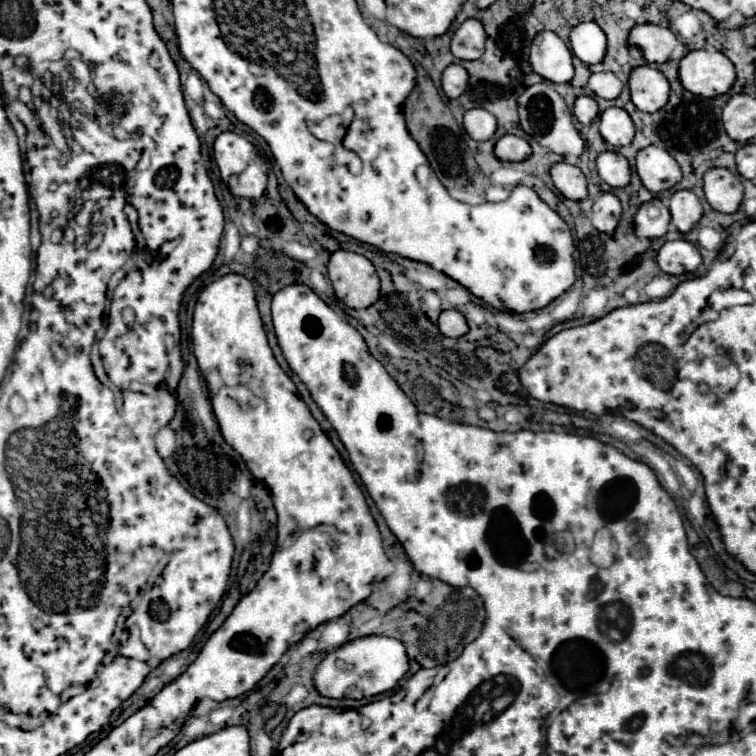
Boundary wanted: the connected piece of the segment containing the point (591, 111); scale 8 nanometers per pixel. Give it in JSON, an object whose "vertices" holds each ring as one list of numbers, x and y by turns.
{"vertices":[[585,95,583,97,577,97,575,107,573,107,573,113,579,119,579,123,591,125,597,119,597,115,599,115,597,101,593,97,585,97]]}

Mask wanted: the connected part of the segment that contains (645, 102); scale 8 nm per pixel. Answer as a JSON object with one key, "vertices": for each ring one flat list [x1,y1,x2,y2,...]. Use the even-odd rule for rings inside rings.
{"vertices":[[641,65,633,69,629,89,635,107,645,113,655,113,663,109,663,105,667,105,669,101,669,81,659,69,651,65]]}

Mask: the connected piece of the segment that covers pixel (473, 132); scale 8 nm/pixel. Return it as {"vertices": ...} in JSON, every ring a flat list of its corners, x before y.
{"vertices":[[469,109,463,117,463,127,475,141,487,141,497,129,495,117,485,109]]}

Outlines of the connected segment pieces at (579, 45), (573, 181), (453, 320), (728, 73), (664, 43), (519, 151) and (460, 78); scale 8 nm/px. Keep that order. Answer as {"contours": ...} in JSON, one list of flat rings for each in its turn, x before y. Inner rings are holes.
{"contours":[[[579,23,571,31,571,51,587,65,601,63,607,53,607,37,597,23]],[[557,163,551,167,551,177,555,187,573,201,583,201,587,197,587,179,579,167,569,163]],[[447,309,439,317,439,329,445,337,463,337,469,331,469,325,457,309]],[[691,51,681,59,679,79,683,87,699,97,719,97,735,83,735,65,723,53]],[[651,23,635,25,629,33,629,45,639,47,647,63,665,63,671,57,677,43,679,41,671,29]],[[505,135,497,141,495,153,501,161,523,161,531,155,531,145,517,135]],[[449,65,441,77,443,91,449,99,457,99,467,89,467,81,469,81,469,73,461,65]]]}

